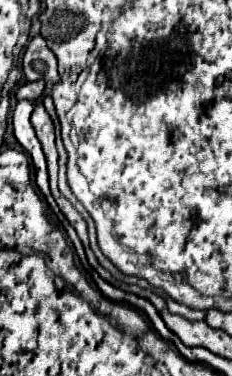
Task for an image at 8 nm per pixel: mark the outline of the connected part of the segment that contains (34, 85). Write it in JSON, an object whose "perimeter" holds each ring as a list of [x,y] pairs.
{"perimeter":[[[44,80],[26,82],[26,84],[22,84],[22,86],[18,88],[16,98],[18,98],[18,100],[30,100],[30,102],[34,102],[34,100],[42,98],[42,92],[44,92]]]}

